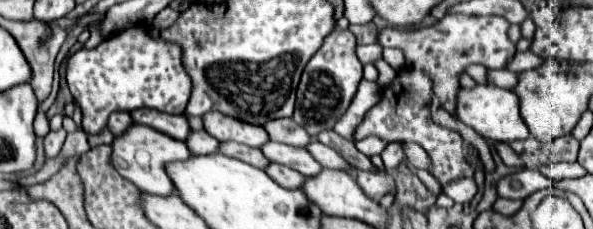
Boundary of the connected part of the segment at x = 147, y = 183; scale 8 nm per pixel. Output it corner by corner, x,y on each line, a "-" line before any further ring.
133,124
123,136
115,138
113,142
113,166
117,168
117,172
131,180
135,186
139,186
143,192
147,194
155,194
155,196
171,196
177,194
175,184
171,182
165,166
169,162
185,162
189,160
193,154
191,150
187,150
185,142
179,142
159,130
153,130
149,126
143,124

